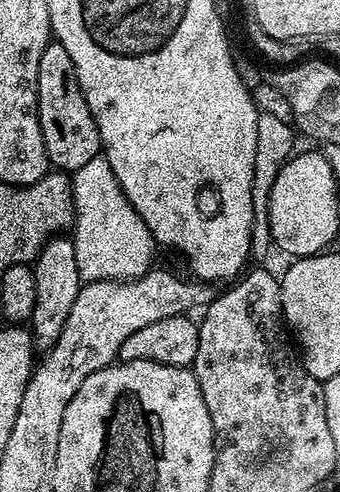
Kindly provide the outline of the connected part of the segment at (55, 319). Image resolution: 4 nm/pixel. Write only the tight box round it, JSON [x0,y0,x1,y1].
[28,234,84,353]

